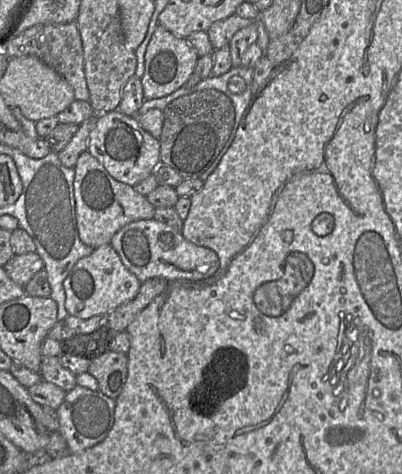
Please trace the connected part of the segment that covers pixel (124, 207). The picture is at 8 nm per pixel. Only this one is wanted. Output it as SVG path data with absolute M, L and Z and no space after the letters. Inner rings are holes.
M88 151L80 154L74 167L74 196L80 240L96 249L110 244L112 237L125 225L154 218L155 207L132 186L117 181Z

